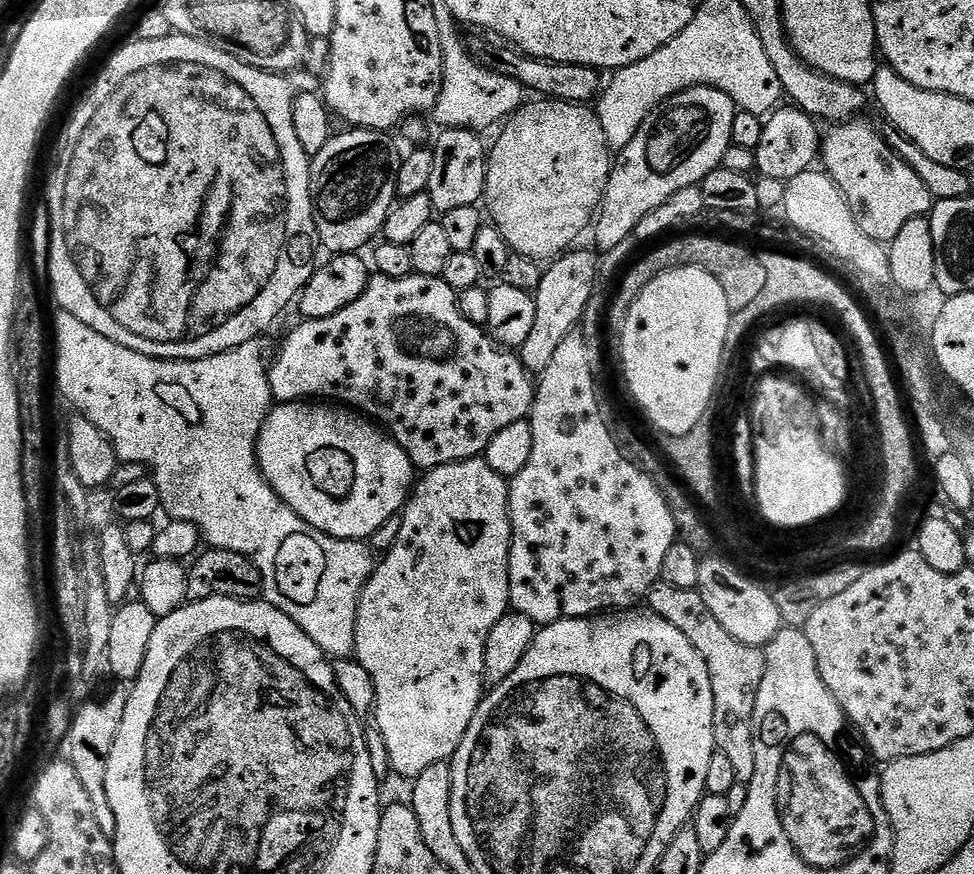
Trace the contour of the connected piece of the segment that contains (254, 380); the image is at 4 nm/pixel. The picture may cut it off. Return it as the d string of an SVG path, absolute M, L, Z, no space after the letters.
M57 311L56 315L56 384L60 387L60 392L73 404L77 409L75 410L79 415L86 417L90 422L94 422L94 426L98 426L98 430L102 430L102 434L111 440L114 450L116 451L117 461L121 465L124 464L145 464L149 468L150 478L158 486L158 494L160 495L160 506L165 517L173 520L181 520L182 522L190 522L196 528L200 529L200 534L203 543L208 548L221 548L222 550L234 550L238 554L243 556L249 556L254 562L254 566L258 566L258 570L262 574L262 582L264 583L263 599L268 603L273 604L278 610L282 610L290 618L294 618L294 622L298 622L298 626L302 626L302 630L312 639L321 650L324 651L325 656L329 658L348 658L356 651L356 611L358 610L358 602L360 601L360 591L366 586L366 582L372 577L374 571L374 552L367 543L359 540L339 540L333 536L328 536L324 532L320 532L316 528L312 528L302 518L298 518L298 514L294 514L294 510L290 510L290 506L286 506L286 502L280 500L280 495L276 493L272 487L266 482L263 472L260 471L260 460L256 456L256 442L260 439L260 431L264 428L264 420L268 416L269 412L274 407L274 401L272 398L272 391L268 385L268 368L266 367L266 360L264 364L264 340L257 338L246 342L242 346L232 349L231 352L223 352L222 354L214 354L213 356L207 356L201 360L153 360L150 356L143 356L138 354L134 350L130 350L126 346L118 346L118 342L110 342L110 338L102 338L102 334L98 334L98 330L90 330L90 326L86 326L86 322L78 322L78 318L74 318L74 314L69 312Z

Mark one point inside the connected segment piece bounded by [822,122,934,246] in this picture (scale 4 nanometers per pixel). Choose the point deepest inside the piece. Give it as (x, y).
(883, 193)

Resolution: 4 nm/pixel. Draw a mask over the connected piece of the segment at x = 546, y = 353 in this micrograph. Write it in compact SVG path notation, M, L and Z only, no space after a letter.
M569 250L543 269L540 284L534 289L536 298L534 330L530 330L530 338L526 338L526 342L522 342L518 349L520 361L529 374L544 372L546 366L550 366L550 362L553 361L558 346L583 321L586 306L598 288L596 264L598 268L598 256L595 251Z

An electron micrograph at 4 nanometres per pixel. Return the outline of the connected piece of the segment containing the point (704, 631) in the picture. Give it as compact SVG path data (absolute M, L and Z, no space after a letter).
M663 582L655 584L646 597L647 607L655 616L661 616L670 626L678 626L686 634L690 646L702 654L710 670L710 686L714 690L714 742L716 751L726 754L734 765L737 781L754 778L754 702L758 698L758 686L764 677L764 654L761 649L738 642L734 634L726 634L708 612L696 588L678 590Z

